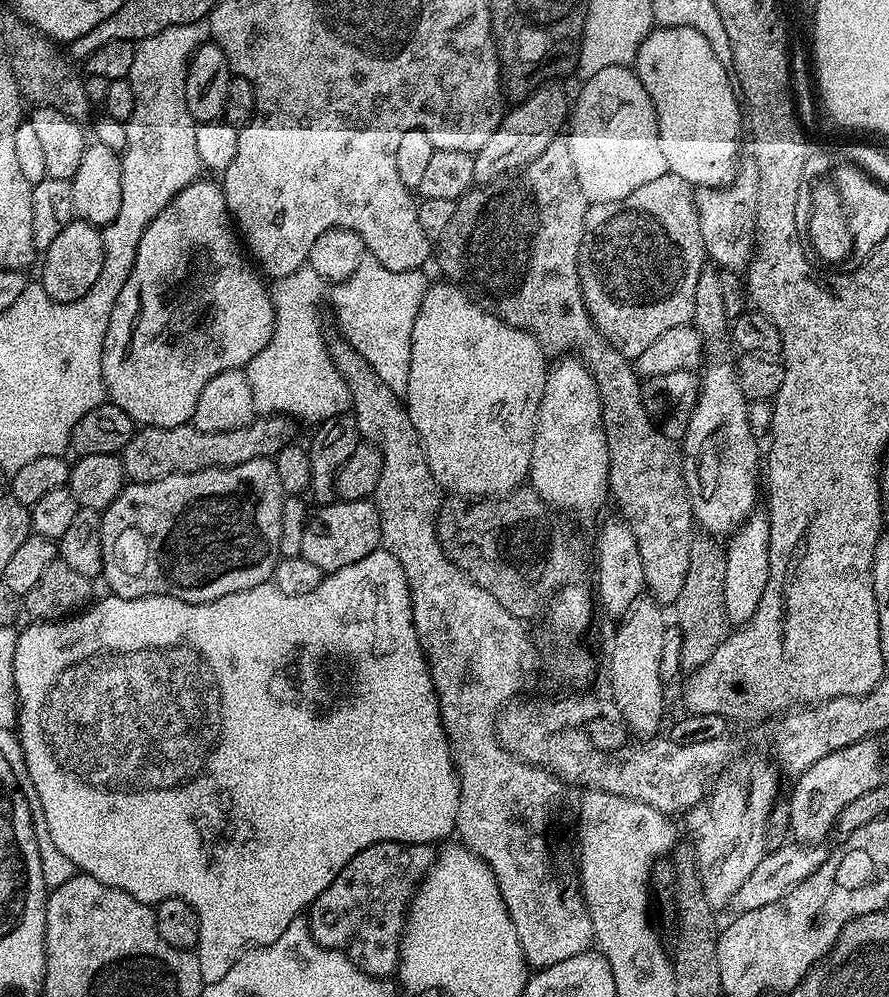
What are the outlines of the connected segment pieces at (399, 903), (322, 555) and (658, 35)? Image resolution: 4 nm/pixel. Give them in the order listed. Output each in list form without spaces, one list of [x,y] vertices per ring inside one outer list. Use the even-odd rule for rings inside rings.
[[[378,842],[354,854],[307,909],[308,929],[314,942],[344,953],[368,976],[391,977],[391,972],[393,975],[400,966],[400,937],[404,935],[408,905],[424,875],[432,869],[436,854],[437,849],[430,844],[398,842]]]
[[[337,499],[335,504],[319,505],[309,515],[304,523],[300,555],[327,574],[342,570],[342,566],[354,566],[354,562],[366,558],[380,547],[380,519],[375,503],[371,499]]]
[[[686,26],[653,27],[648,37],[638,46],[634,71],[642,86],[646,86],[646,94],[650,94],[650,102],[656,111],[658,138],[662,142],[662,155],[666,157],[669,173],[697,189],[727,186],[736,177],[737,167],[742,160],[742,104],[738,99],[733,77],[726,70],[726,66],[718,62],[718,57],[706,43],[706,38],[702,38],[698,30]]]

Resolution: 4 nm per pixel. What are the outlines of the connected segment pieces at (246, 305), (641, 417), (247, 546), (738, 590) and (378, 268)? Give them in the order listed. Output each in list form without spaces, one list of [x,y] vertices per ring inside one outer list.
[[[207,178],[186,186],[146,226],[130,278],[126,278],[126,286],[122,286],[118,302],[114,302],[102,354],[107,399],[126,410],[137,426],[169,428],[189,423],[206,382],[223,372],[243,369],[270,342],[275,312],[263,282],[238,239],[223,187]]]
[[[554,139],[525,168],[502,176],[499,180],[491,180],[488,184],[473,186],[456,201],[454,215],[438,238],[440,268],[451,283],[463,288],[480,307],[510,326],[529,332],[545,353],[575,354],[584,361],[600,395],[610,454],[608,491],[611,499],[616,499],[620,507],[617,508],[619,515],[632,527],[638,554],[642,554],[647,595],[661,606],[672,606],[682,590],[682,582],[686,582],[690,546],[694,539],[692,507],[684,482],[682,448],[652,423],[640,397],[642,380],[633,361],[627,360],[618,354],[618,350],[614,350],[614,346],[610,346],[608,339],[594,326],[584,305],[578,278],[578,254],[589,207],[586,194],[582,194],[582,186],[578,186],[578,173],[574,170],[574,158],[570,154],[567,139]]]
[[[265,458],[263,460],[251,460],[250,462],[242,462],[238,466],[230,466],[229,468],[207,468],[206,470],[198,470],[197,472],[179,472],[173,476],[166,478],[158,478],[154,482],[146,482],[145,484],[125,483],[124,489],[118,494],[118,498],[114,498],[114,502],[110,502],[110,506],[103,509],[100,517],[100,525],[102,526],[102,562],[104,570],[102,580],[108,583],[107,591],[114,596],[121,596],[127,600],[134,598],[146,598],[147,596],[169,596],[170,598],[178,598],[182,602],[190,602],[191,604],[205,604],[211,600],[222,598],[226,594],[234,594],[238,590],[250,590],[259,584],[267,584],[271,581],[272,571],[276,569],[277,560],[281,559],[280,554],[280,535],[282,534],[282,506],[284,505],[286,494],[282,490],[282,482],[278,479],[278,470],[276,469],[275,459]]]
[[[753,511],[752,515],[727,537],[724,565],[726,566],[726,578],[722,586],[724,614],[729,625],[743,626],[748,623],[754,610],[758,610],[762,590],[766,588],[766,578],[770,578],[770,522],[763,511]]]
[[[365,260],[350,279],[330,290],[336,318],[345,330],[343,337],[399,396],[408,389],[414,319],[428,285],[424,274],[421,269],[387,270],[376,261]]]

